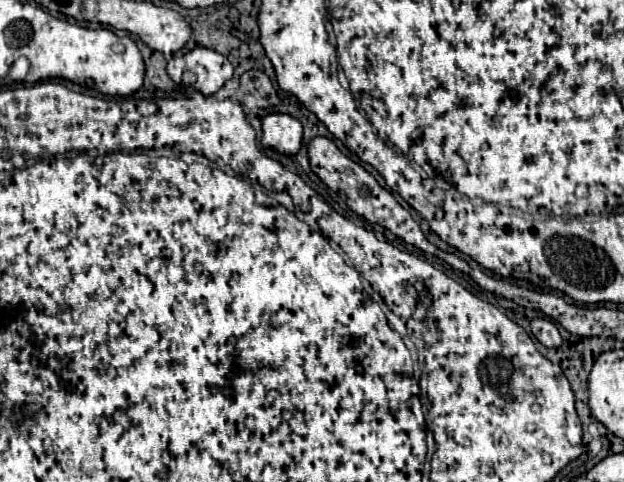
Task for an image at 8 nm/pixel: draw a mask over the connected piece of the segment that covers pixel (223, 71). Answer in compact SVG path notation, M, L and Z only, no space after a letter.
M194 47L182 57L173 57L168 61L166 71L174 83L180 83L184 71L192 71L196 75L194 89L204 95L216 93L232 77L230 61L218 51L206 47Z

